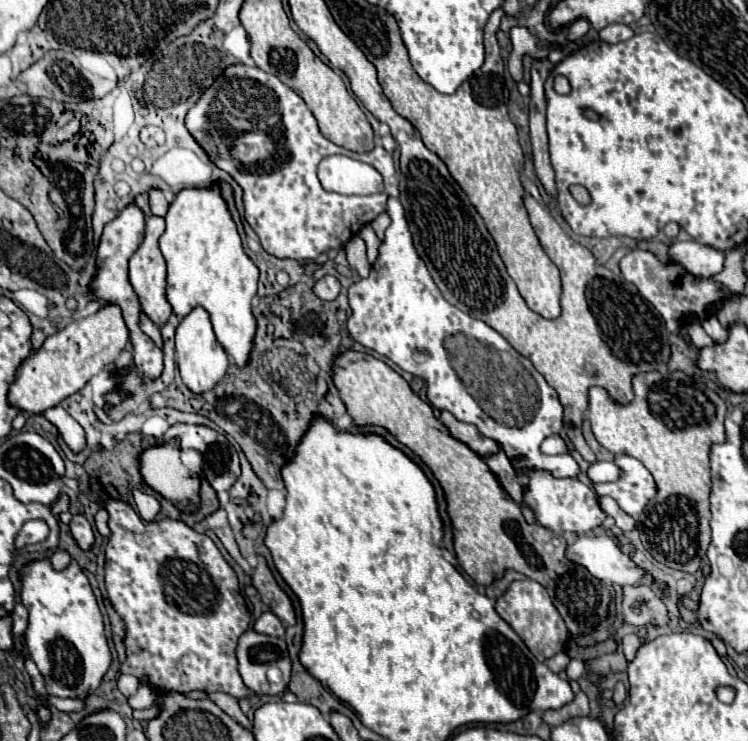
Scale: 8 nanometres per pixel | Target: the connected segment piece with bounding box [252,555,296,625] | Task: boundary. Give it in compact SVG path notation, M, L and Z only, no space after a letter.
M258 555L258 565L254 569L252 575L252 585L256 587L256 591L260 593L260 599L264 605L268 605L272 609L272 613L284 623L284 625L294 625L296 623L296 615L294 615L294 607L288 599L288 595L278 587L278 583L274 581L266 559L262 555Z

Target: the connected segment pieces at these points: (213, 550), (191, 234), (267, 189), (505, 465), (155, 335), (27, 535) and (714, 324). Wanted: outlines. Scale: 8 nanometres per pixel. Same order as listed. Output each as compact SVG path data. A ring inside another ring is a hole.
M108 499L106 511L112 531L106 545L106 589L108 599L126 623L126 661L122 663L122 673L132 673L138 679L148 675L154 689L174 689L182 693L196 689L224 691L236 699L252 695L242 683L234 657L238 637L250 627L250 613L240 595L236 573L218 547L184 521L144 521L124 501Z
M218 187L210 189L184 189L172 201L166 215L166 231L160 237L160 251L168 263L166 273L166 299L172 305L172 311L178 319L188 315L194 307L204 307L210 315L212 329L216 333L218 343L224 351L234 359L236 367L248 365L250 351L254 347L256 335L256 317L252 313L252 299L256 295L258 283L258 267L250 261L250 257L242 249L242 241L236 229L236 223L226 209L224 199L220 197Z
M230 65L224 69L220 77L214 79L214 83L200 95L200 99L188 109L186 113L186 129L190 135L204 147L208 153L208 159L214 161L216 167L224 169L244 191L242 201L244 201L244 219L250 223L254 233L258 235L262 247L276 257L288 257L296 261L306 261L306 259L316 259L320 253L328 253L332 249L342 247L352 235L356 235L364 225L368 225L376 215L386 211L386 199L388 195L398 197L398 179L394 171L394 161L392 153L388 153L378 137L374 137L374 149L366 153L354 153L344 147L334 145L328 141L302 101L288 85L284 85L276 75L264 73L258 67L248 67L248 65ZM270 95L276 99L276 105L272 105L274 113L278 115L278 121L272 123L270 119ZM334 153L342 153L348 157L354 157L358 161L374 165L382 177L386 179L386 191L380 195L340 195L340 193L330 193L326 191L316 175L318 163Z
M500 451L498 455L488 457L488 459L486 459L486 465L488 465L490 471L496 475L498 483L502 485L502 489L504 489L518 505L522 505L522 499L524 499L522 487L518 485L518 477L516 477L516 473L514 473L508 457Z
M144 313L140 315L140 327L142 327L142 331L144 331L144 333L156 343L156 347L160 347L160 349L164 347L164 341L162 341L162 333L160 333L160 329L158 329L158 327L156 327L156 325L154 325Z
M32 519L32 521L24 523L22 531L17 535L15 540L16 548L23 548L23 543L21 543L23 536L24 545L28 545L28 543L40 543L40 541L44 541L48 537L48 533L50 533L50 527L48 527L48 523L44 519Z
M712 315L712 317L708 317L704 323L702 323L702 327L704 327L704 331L716 341L716 343L724 343L726 339L728 339L728 331L718 323L718 319Z

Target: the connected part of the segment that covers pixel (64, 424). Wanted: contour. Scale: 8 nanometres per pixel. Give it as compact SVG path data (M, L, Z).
M56 405L56 407L48 409L44 415L46 415L46 419L50 423L54 423L58 427L58 431L62 433L62 439L66 441L66 445L74 453L80 453L80 451L86 449L86 433L84 433L84 429L66 413L66 409L62 405Z

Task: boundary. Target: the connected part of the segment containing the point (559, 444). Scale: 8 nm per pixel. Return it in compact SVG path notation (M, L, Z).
M554 435L554 437L548 437L542 443L542 453L556 455L556 453L568 453L568 449L566 449L566 443L562 441L562 437L560 435Z

